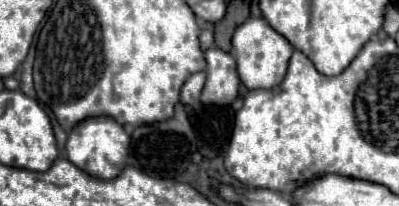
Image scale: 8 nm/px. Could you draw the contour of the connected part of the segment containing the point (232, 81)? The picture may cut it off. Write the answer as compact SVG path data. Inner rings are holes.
M213 46L205 50L205 60L207 60L205 68L207 82L201 92L201 102L217 106L231 104L237 98L239 88L235 58L229 52L223 52L221 48Z

